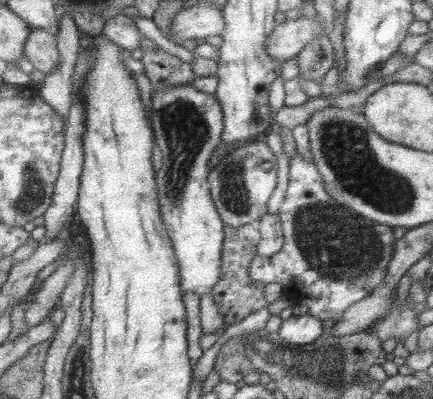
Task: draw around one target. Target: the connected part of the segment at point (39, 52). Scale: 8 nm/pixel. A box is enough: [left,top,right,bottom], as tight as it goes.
[26,28,62,75]

